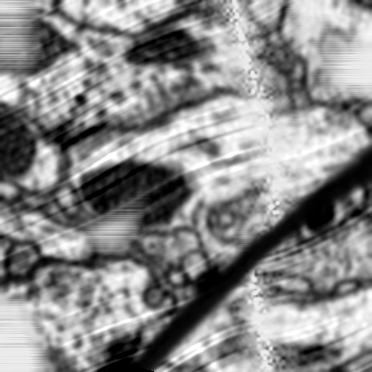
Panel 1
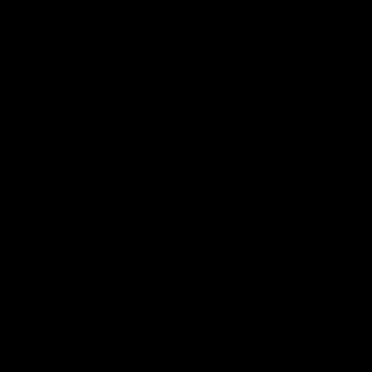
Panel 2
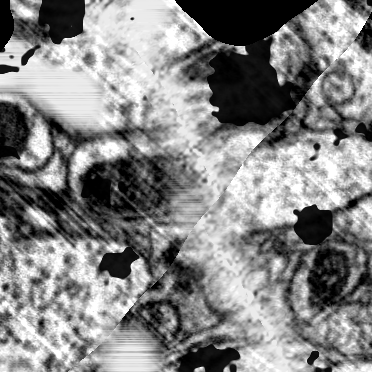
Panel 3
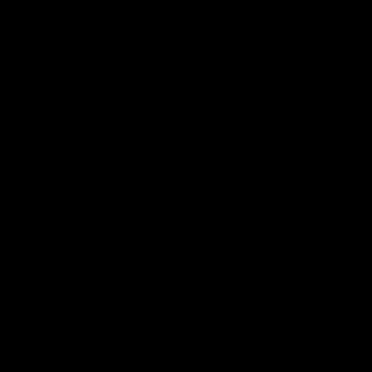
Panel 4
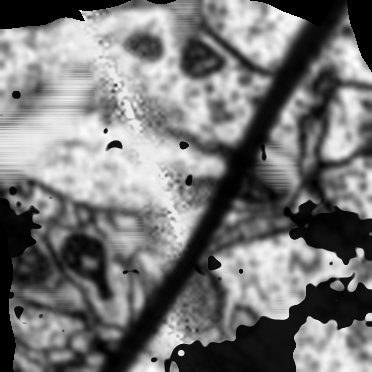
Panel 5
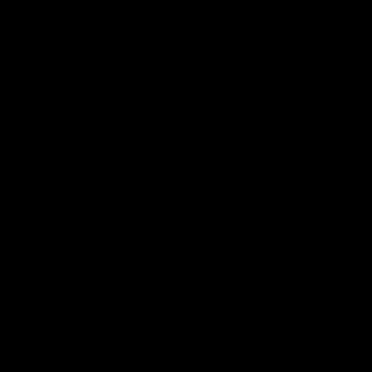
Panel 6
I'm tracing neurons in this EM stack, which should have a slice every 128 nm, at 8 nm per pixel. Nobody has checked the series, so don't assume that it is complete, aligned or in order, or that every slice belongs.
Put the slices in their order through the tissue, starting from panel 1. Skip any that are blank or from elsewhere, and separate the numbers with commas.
1, 3, 5

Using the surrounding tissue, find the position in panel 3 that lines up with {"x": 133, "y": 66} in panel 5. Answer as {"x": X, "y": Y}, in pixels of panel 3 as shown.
{"x": 290, "y": 72}

